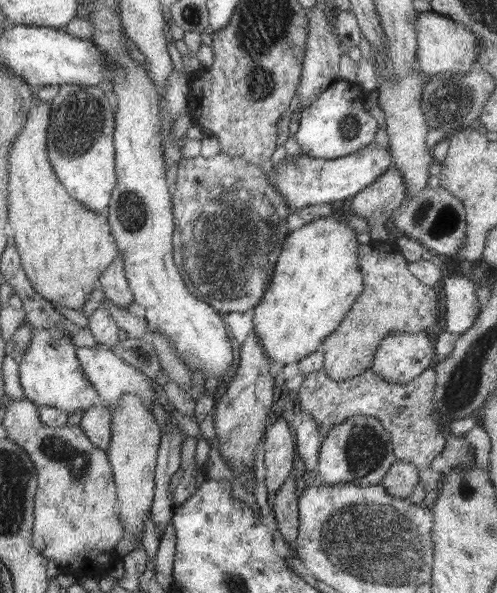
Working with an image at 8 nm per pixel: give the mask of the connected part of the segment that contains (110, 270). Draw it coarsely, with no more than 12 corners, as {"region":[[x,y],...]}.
{"region":[[123,256],[100,275],[108,301],[127,309],[135,301],[125,277]]}

